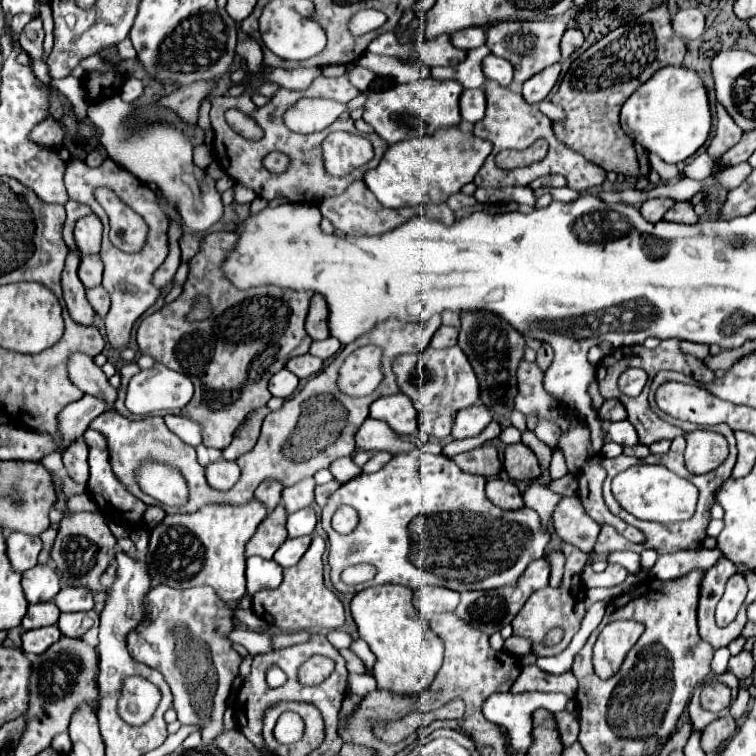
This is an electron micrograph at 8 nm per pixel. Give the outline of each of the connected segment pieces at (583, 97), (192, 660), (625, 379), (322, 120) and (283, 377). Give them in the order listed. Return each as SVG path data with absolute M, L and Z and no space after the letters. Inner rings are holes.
M661 2L653 10L641 14L635 20L625 22L623 26L611 30L599 42L589 46L577 60L573 60L569 72L559 84L559 90L553 96L553 102L563 106L567 118L555 122L555 134L563 144L583 152L587 160L601 166L603 170L613 170L625 176L647 176L649 158L645 148L637 146L619 124L619 112L625 100L645 84L659 68L665 66L683 66L687 54L685 42L675 36L671 28L671 16L667 2Z
M167 584L153 586L145 598L145 624L139 624L127 636L129 654L159 670L173 692L173 706L179 722L201 724L203 742L211 742L223 732L223 712L235 676L239 674L241 656L233 650L227 634L235 628L233 608L225 604L213 588L177 590Z
M627 370L619 378L619 390L627 396L637 396L647 382L647 374L643 370Z
M301 98L289 112L285 112L285 126L293 132L315 132L333 124L343 112L345 104L327 98Z
M283 368L279 374L275 374L269 382L269 392L273 396L279 396L279 398L289 398L295 388L299 384L299 378L295 374L291 374L287 368Z

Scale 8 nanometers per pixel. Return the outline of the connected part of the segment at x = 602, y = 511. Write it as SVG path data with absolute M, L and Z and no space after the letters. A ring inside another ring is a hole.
M595 456L593 460L587 460L581 468L581 474L579 474L579 496L581 496L581 502L587 510L587 514L599 522L601 526L603 524L611 524L615 528L623 528L625 522L619 520L617 516L613 516L603 500L603 494L601 494L601 486L603 486L603 480L605 480L605 472L603 468L599 468L599 456Z

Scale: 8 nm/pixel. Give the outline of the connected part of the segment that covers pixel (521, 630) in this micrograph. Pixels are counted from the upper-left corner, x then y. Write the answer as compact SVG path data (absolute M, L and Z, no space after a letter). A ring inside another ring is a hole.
M561 542L561 552L567 558L565 574L563 574L561 584L557 588L545 586L541 590L535 590L529 596L529 600L525 602L525 606L519 610L519 614L511 622L515 636L523 636L523 638L529 638L531 640L531 652L535 656L553 656L555 654L555 648L567 648L567 644L571 642L573 634L579 630L581 620L585 616L585 606L583 606L585 586L583 586L583 580L581 580L581 572L583 572L583 566L587 562L587 556L583 556L583 552L579 552L579 548L575 548L573 544L567 544L567 542ZM555 626L563 628L565 630L565 636L563 636L563 640L557 646L547 648L543 644L543 638L549 632L549 628L555 628Z

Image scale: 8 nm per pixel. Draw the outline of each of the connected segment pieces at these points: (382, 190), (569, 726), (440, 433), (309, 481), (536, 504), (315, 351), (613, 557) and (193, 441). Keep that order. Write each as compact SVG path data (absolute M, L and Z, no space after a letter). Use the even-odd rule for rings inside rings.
M445 128L445 130L437 130L431 136L403 140L401 144L389 146L389 150L385 152L379 166L373 168L373 170L367 170L363 180L365 180L367 188L375 194L375 198L387 208L403 208L403 206L417 206L417 204L437 204L437 202L447 200L451 194L459 192L467 182L473 182L473 178L479 172L479 168L483 166L485 158L491 154L491 148L493 148L491 142L481 140L481 138L473 136L471 132L461 132L459 128Z
M555 712L555 722L557 722L557 730L559 730L559 738L563 746L571 746L577 740L579 734L579 722L575 716L571 716L569 712Z
M459 346L443 350L427 348L421 354L401 354L393 360L393 372L397 376L399 390L413 400L419 426L427 436L447 438L451 434L455 414L479 400L479 382L475 380L475 372ZM417 374L421 374L425 380L417 382Z
M305 478L305 480L299 480L293 486L287 486L283 490L283 506L285 506L287 514L293 514L301 508L311 506L313 500L315 500L313 490L315 490L315 480L313 478Z
M543 472L539 480L535 480L535 484L529 484L523 500L527 508L533 508L539 518L541 518L541 532L547 532L549 528L549 520L551 520L551 512L555 510L555 504L561 500L559 494L551 492L547 488L547 484L551 482L549 472Z
M329 336L327 340L313 342L313 344L311 344L311 350L309 350L309 354L317 356L317 358L321 358L321 360L327 360L327 358L331 358L331 356L333 356L333 354L335 354L339 348L341 348L339 340L335 340L333 336Z
M613 552L607 556L609 564L621 564L623 568L627 568L631 574L639 572L639 554L635 552Z
M167 414L163 420L165 420L167 428L171 432L175 432L189 446L201 444L201 428L193 420L187 420L187 418L181 418L181 416L175 416L175 414Z

